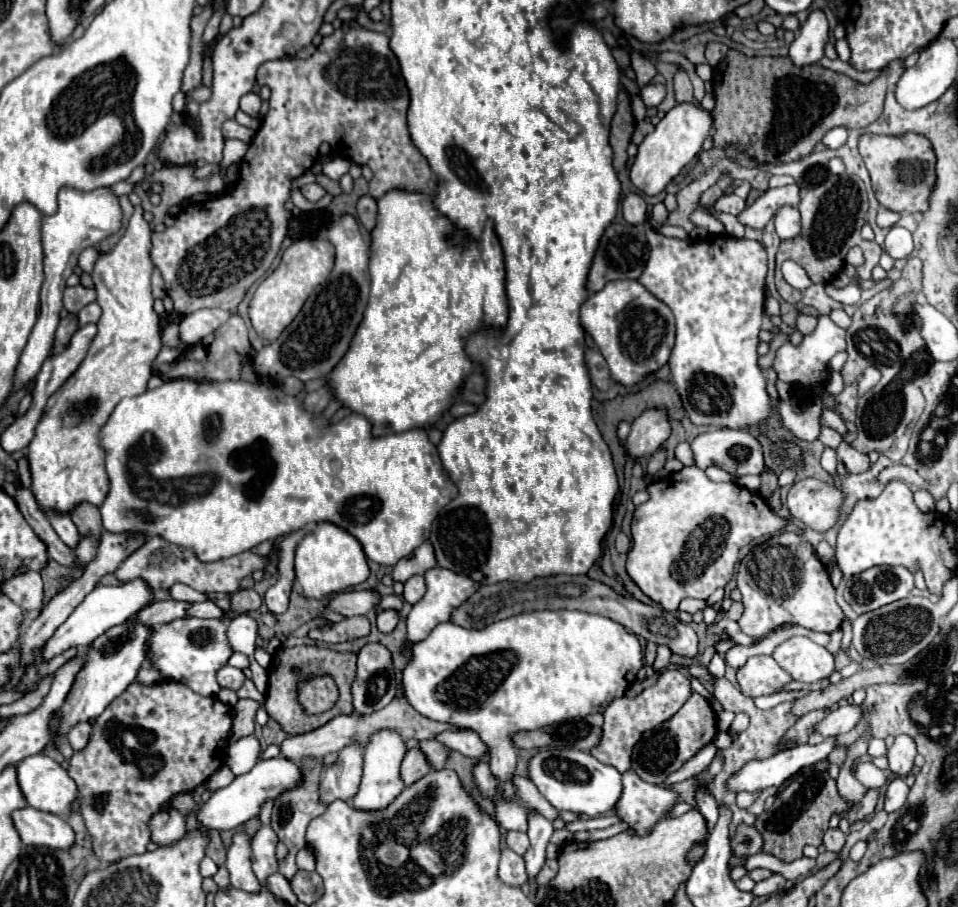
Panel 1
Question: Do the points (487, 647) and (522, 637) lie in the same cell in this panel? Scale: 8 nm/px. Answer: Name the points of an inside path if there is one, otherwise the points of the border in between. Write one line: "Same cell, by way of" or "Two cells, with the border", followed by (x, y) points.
Same cell, by way of (501, 637)

